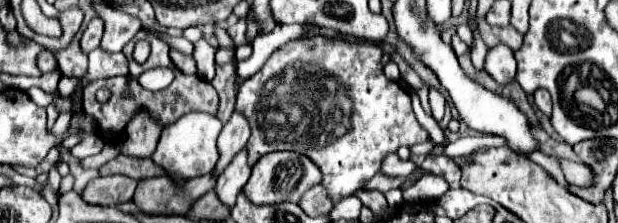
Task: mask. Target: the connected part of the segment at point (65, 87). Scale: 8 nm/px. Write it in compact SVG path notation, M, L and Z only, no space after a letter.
M63 76L57 86L60 95L69 96L76 89L79 81L79 78Z

